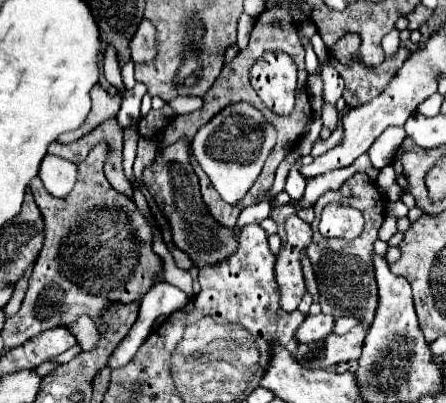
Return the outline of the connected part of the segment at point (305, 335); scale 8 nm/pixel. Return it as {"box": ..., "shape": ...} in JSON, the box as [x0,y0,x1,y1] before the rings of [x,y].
{"box":[298,315,336,343],"shape":[[[308,315],[306,321],[302,323],[302,327],[298,329],[298,341],[300,343],[312,343],[312,341],[320,341],[320,339],[326,339],[332,331],[334,331],[334,323],[336,323],[336,317],[332,315]]]}

